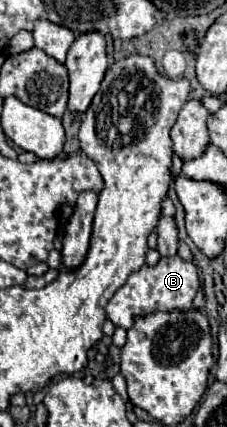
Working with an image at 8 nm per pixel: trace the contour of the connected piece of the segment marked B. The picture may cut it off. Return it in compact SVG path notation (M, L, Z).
M179 255L175 257L163 257L155 267L143 265L141 271L129 275L127 283L111 297L107 303L107 317L123 329L129 329L133 325L135 315L147 315L153 311L187 311L193 303L193 297L199 289L199 277L197 277L197 267L191 261L183 261Z

